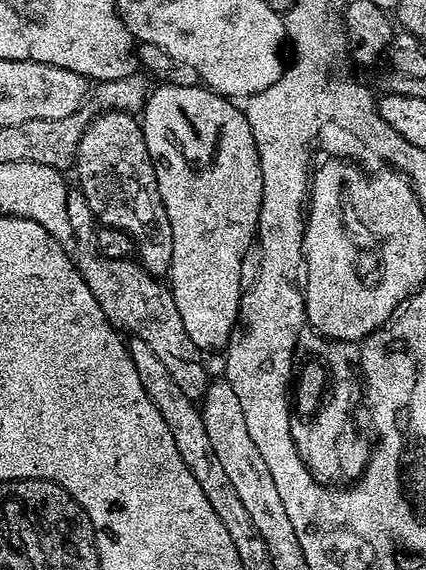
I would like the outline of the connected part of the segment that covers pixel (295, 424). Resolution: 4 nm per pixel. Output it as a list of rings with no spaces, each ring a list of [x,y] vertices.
[[[307,322],[303,323],[292,342],[292,354],[289,356],[289,369],[287,391],[284,398],[286,414],[286,435],[292,444],[291,450],[298,454],[301,466],[309,473],[311,481],[318,486],[318,491],[331,491],[331,493],[348,493],[354,491],[354,486],[362,481],[370,471],[370,459],[380,449],[380,441],[384,434],[378,428],[374,417],[360,413],[356,409],[356,429],[360,429],[360,437],[364,437],[364,465],[360,465],[360,473],[356,477],[348,477],[348,481],[324,481],[308,461],[304,461],[304,453],[300,453],[300,441],[296,441],[296,429],[304,425],[304,429],[312,429],[316,421],[320,421],[320,413],[340,397],[340,389],[348,385],[352,389],[360,379],[360,373],[366,369],[367,340],[370,334],[357,337],[335,337],[321,334]]]

